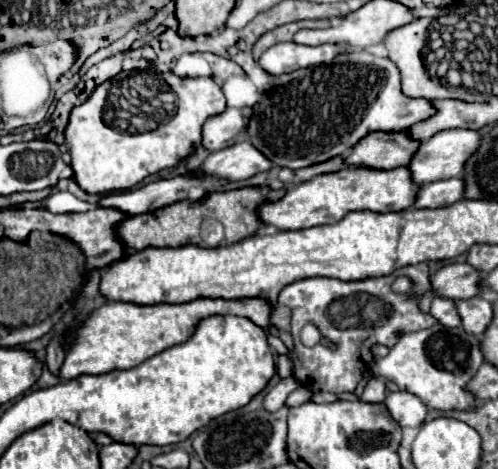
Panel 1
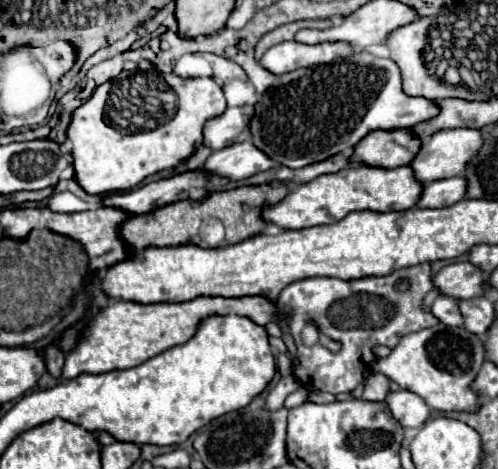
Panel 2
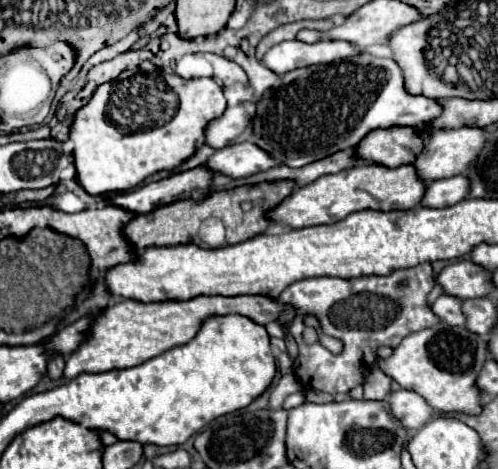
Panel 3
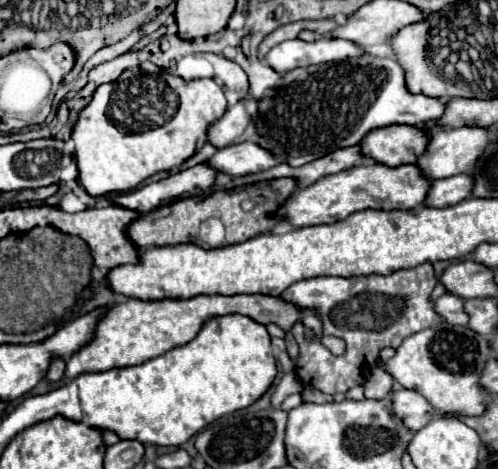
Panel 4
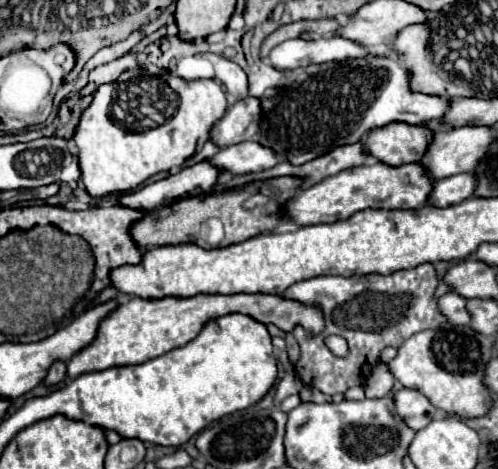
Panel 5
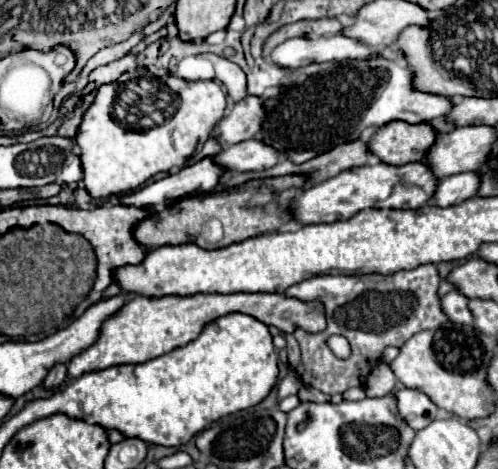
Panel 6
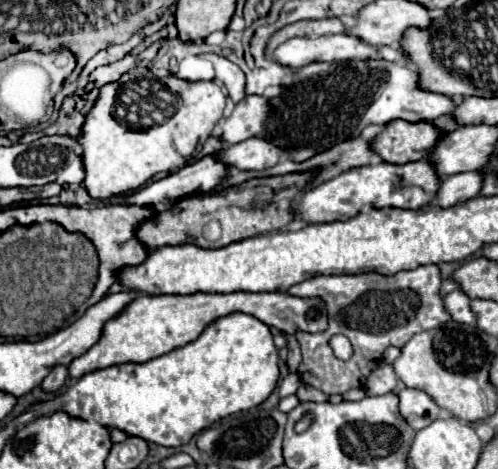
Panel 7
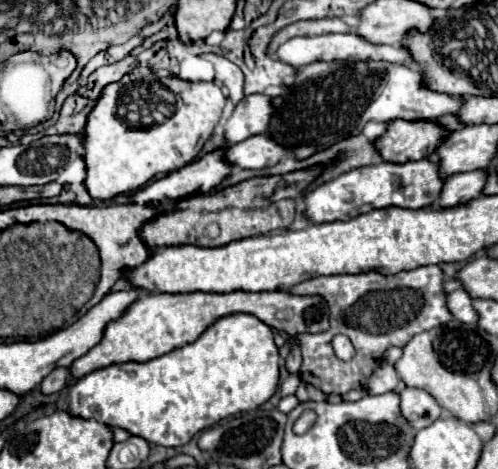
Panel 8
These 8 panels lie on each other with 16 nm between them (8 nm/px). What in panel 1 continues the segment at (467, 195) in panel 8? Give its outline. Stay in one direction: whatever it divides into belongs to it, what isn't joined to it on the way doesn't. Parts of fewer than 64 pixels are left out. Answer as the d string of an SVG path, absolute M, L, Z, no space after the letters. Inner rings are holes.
M460 178L438 180L432 184L422 184L416 194L414 208L442 208L458 202L464 196L464 182Z

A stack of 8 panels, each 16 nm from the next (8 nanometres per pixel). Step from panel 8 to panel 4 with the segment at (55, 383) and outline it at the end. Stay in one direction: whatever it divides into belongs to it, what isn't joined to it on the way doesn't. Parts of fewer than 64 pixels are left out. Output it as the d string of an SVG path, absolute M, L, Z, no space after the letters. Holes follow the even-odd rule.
M52 358L50 366L48 366L48 374L46 374L46 378L48 378L50 382L58 382L58 380L62 380L62 378L64 378L64 368L66 368L66 362L64 362L62 358Z

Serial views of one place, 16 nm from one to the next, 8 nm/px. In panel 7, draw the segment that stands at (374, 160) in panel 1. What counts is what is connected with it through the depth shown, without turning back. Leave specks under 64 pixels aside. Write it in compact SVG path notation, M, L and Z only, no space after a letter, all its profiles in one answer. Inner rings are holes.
M394 120L394 122L388 122L384 126L384 130L370 140L370 148L388 164L408 164L408 162L424 160L428 156L428 152L432 152L432 148L436 146L438 136L440 136L440 132L428 122L410 124L404 120Z

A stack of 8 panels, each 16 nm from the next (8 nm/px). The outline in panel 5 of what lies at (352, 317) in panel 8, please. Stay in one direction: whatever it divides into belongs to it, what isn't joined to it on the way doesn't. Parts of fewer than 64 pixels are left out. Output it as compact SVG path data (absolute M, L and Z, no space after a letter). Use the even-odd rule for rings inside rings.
M420 264L410 270L398 270L394 274L368 274L368 276L316 276L292 284L282 296L300 304L316 302L324 316L324 332L308 338L306 332L296 326L292 330L300 344L300 360L296 362L296 374L304 384L318 388L320 392L346 392L350 386L358 386L370 372L368 358L380 358L380 350L386 346L398 348L412 334L436 328L446 318L438 312L434 290L438 276L432 264ZM336 334L348 342L348 354L344 358L334 356L322 342L324 336Z

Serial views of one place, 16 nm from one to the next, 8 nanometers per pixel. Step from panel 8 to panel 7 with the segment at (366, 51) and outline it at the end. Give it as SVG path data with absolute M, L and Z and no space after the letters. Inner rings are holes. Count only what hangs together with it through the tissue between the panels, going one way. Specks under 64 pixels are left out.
M332 34L332 36L314 36L314 38L292 38L286 40L284 44L280 44L274 54L272 60L290 68L302 68L308 66L312 62L340 62L340 60L368 60L368 58L384 58L390 62L398 62L398 60L406 60L406 54L400 48L392 48L392 46L384 46L380 50L372 48L370 44L354 38L354 36L346 36L346 34Z

